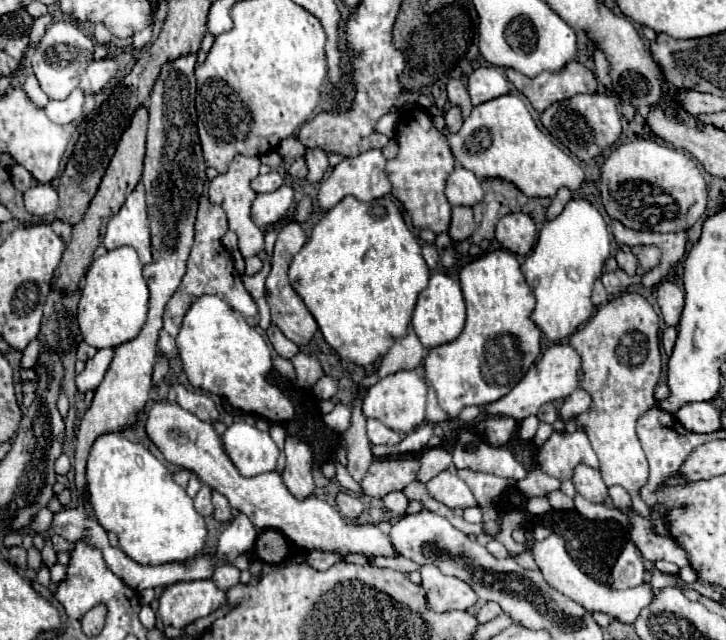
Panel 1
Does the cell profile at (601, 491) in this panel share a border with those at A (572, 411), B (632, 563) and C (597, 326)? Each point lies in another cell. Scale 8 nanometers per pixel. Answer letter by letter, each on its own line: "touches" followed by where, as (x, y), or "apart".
A: apart
B: apart
C: touches (602, 479)

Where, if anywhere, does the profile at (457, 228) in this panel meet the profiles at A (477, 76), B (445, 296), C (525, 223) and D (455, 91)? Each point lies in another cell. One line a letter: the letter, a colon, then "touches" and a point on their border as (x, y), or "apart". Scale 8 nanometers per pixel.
A: apart
B: apart
C: apart
D: apart

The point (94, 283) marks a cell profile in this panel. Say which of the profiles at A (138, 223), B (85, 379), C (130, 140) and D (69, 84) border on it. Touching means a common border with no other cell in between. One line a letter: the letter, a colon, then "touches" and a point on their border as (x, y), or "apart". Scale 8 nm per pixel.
A: touches (133, 249)
B: touches (106, 347)
C: touches (84, 273)
D: apart

